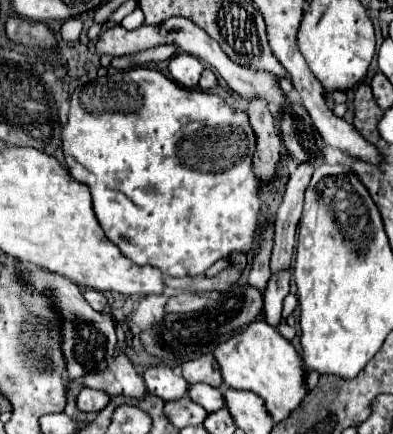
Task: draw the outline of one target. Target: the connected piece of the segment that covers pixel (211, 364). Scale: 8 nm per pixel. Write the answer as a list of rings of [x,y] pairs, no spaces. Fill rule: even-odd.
[[[212,355],[182,363],[182,375],[186,377],[186,381],[190,385],[192,383],[208,383],[212,387],[222,385],[222,373],[220,373],[220,367]]]

